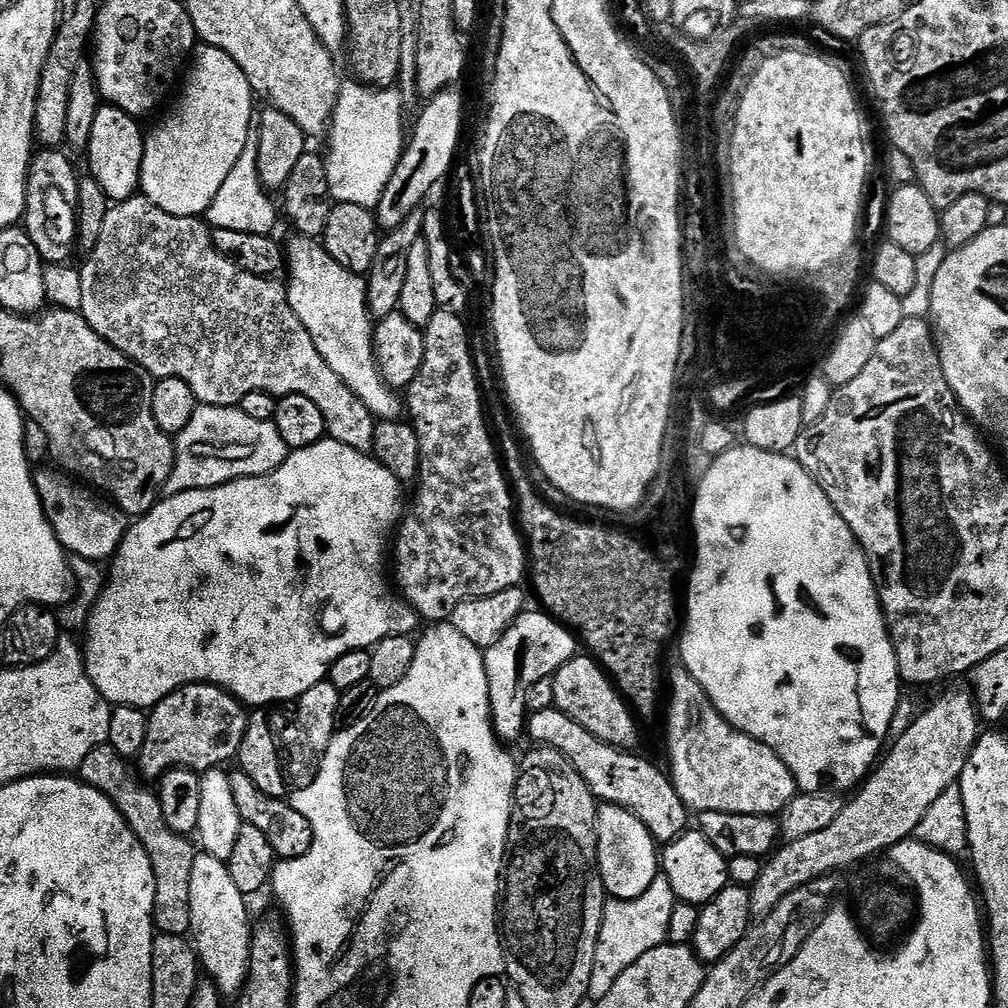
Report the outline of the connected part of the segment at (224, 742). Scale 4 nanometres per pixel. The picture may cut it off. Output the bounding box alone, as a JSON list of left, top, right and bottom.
[138,684,248,782]

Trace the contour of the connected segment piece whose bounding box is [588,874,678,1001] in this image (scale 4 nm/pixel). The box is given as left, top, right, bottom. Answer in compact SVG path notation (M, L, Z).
M660 874L644 894L633 900L609 899L604 906L604 917L598 934L598 950L594 950L594 970L590 970L588 999L597 1001L610 994L610 986L618 982L618 974L626 966L634 966L646 950L654 950L665 943L670 926L670 913L677 904L674 890L666 876Z

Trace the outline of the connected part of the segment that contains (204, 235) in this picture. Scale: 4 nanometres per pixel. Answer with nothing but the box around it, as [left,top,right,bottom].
[78,194,377,453]

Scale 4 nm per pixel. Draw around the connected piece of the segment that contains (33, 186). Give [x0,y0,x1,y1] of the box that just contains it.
[22,150,78,265]

